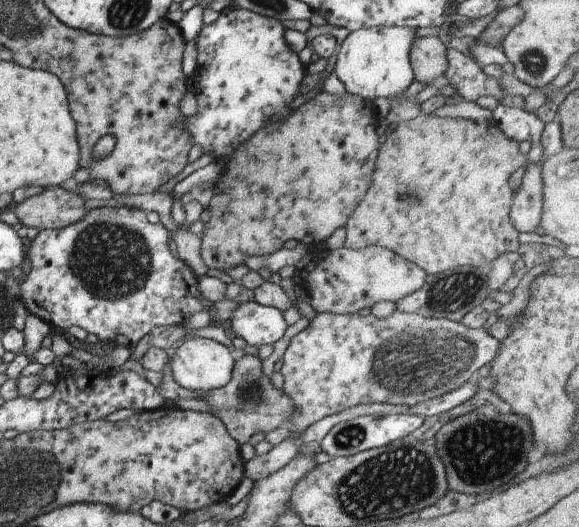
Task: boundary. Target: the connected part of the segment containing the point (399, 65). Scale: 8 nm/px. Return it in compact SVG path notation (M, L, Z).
M369 27L351 31L337 46L332 71L347 93L372 103L375 98L388 98L402 94L414 81L408 57L415 33L405 27Z

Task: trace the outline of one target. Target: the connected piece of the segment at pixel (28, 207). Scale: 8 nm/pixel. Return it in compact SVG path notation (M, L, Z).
M51 187L12 204L9 211L17 217L19 225L37 229L60 229L78 221L89 209L84 196Z

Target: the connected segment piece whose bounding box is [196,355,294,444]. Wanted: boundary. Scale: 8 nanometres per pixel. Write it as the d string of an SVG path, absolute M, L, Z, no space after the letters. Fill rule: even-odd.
M243 355L235 360L229 380L221 388L207 391L206 394L196 399L200 399L203 404L209 406L209 414L215 415L224 424L229 436L239 444L247 443L249 437L256 432L266 433L279 426L288 426L288 421L294 414L294 406L291 405L290 398L282 392L282 388L277 389L271 385L267 376L261 371L261 361L255 355Z

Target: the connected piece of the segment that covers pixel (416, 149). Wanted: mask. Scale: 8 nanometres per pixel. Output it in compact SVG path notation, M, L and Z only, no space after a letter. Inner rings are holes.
M419 112L415 118L400 122L378 148L369 188L360 200L360 203L353 209L353 212L346 222L343 246L351 250L361 250L371 245L388 248L395 252L395 254L400 254L403 258L409 260L409 262L416 264L421 270L424 270L427 275L460 266L479 267L482 270L487 270L491 262L501 253L515 253L520 244L517 241L517 234L519 232L515 230L515 227L511 224L509 216L510 204L512 203L512 190L509 187L509 176L511 176L511 173L517 170L519 166L524 166L524 162L526 161L526 155L519 152L517 144L518 142L507 138L503 132L498 129L496 122L492 119L477 123L470 119L462 119L460 117L439 117L431 116L431 114L429 116L429 114L426 115Z

